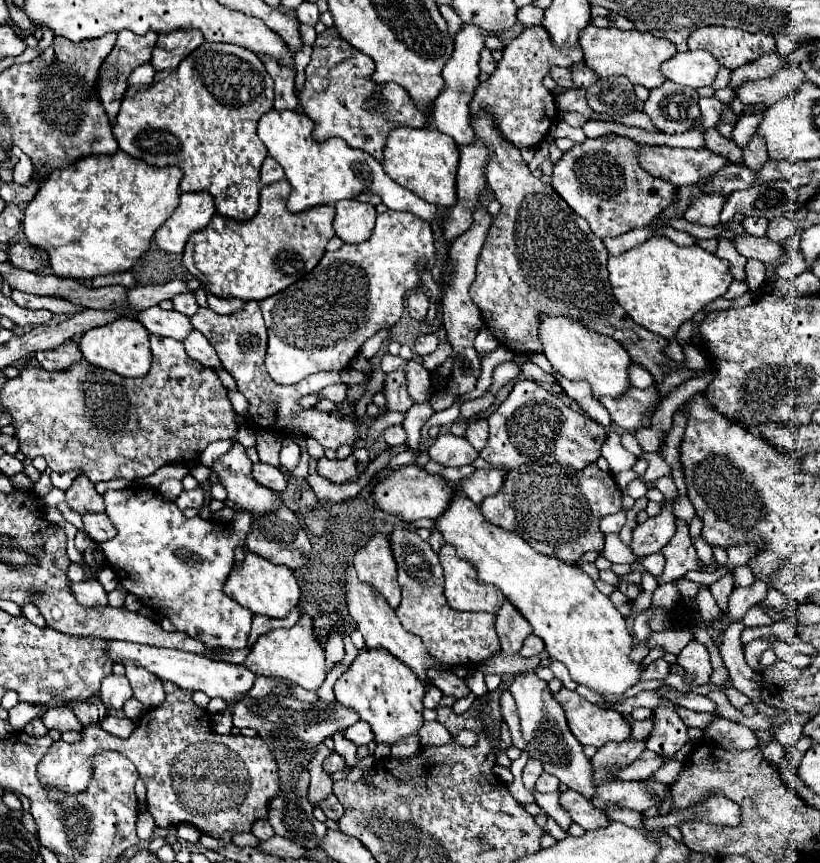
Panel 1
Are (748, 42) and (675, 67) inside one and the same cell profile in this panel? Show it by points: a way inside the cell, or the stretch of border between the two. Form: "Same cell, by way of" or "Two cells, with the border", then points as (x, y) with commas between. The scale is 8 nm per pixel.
Two cells, with the border (689, 49), (702, 49), (708, 51), (719, 62), (720, 67)

